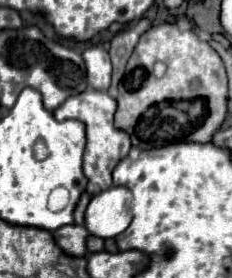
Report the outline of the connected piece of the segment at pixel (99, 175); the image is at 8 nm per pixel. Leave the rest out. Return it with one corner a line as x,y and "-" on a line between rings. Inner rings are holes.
85,89
81,95
71,95
63,105
59,105
53,115
55,119
77,119
85,123
85,133
87,133
87,145
85,145
85,155
83,155
83,173
87,177
87,193
97,195
105,189
111,187
111,171
113,167
127,157
131,149
131,139
125,135
125,131
117,131
113,125
113,113
117,109
115,99
97,89

